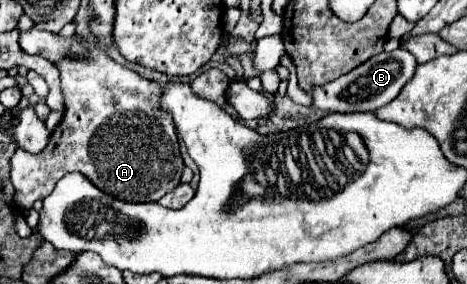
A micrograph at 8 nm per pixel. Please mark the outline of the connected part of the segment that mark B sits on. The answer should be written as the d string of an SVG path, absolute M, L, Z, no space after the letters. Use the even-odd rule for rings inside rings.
M394 49L392 53L380 53L380 55L370 57L358 69L352 69L350 73L338 77L332 83L314 87L310 95L314 97L314 105L328 113L332 113L332 111L338 111L338 113L374 111L374 109L380 109L382 105L390 103L402 91L402 87L412 79L416 65L418 63L410 51Z

